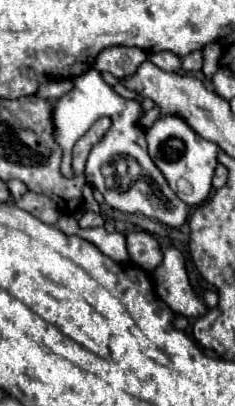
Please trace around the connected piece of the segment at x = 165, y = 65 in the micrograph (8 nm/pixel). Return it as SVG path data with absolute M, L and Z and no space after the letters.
M156 52L156 54L150 54L148 60L154 62L158 68L162 68L166 72L180 72L182 70L180 58L172 52Z

